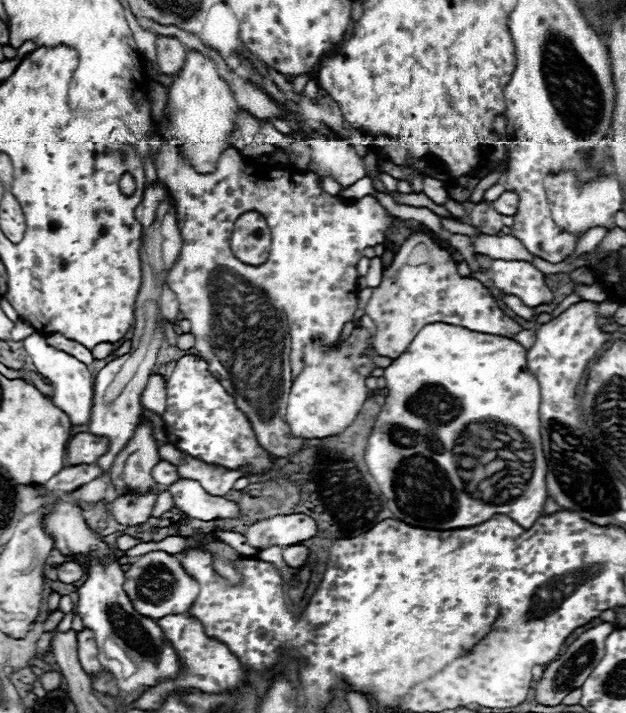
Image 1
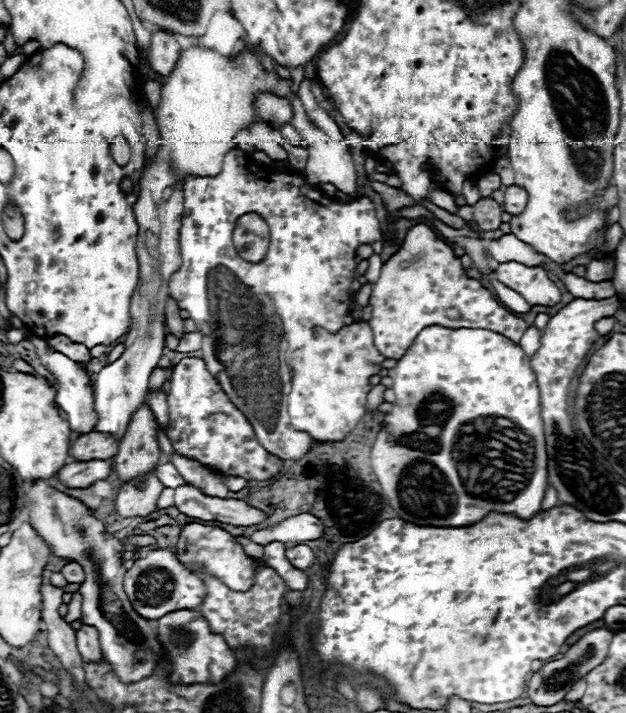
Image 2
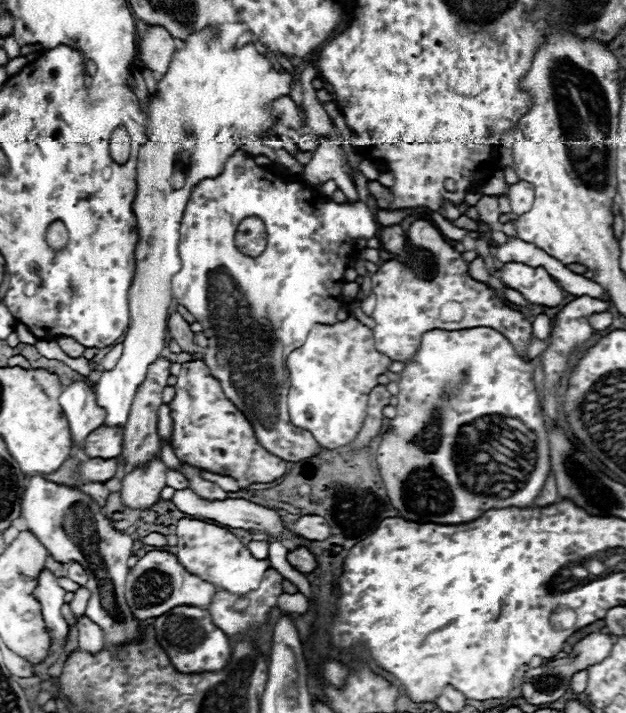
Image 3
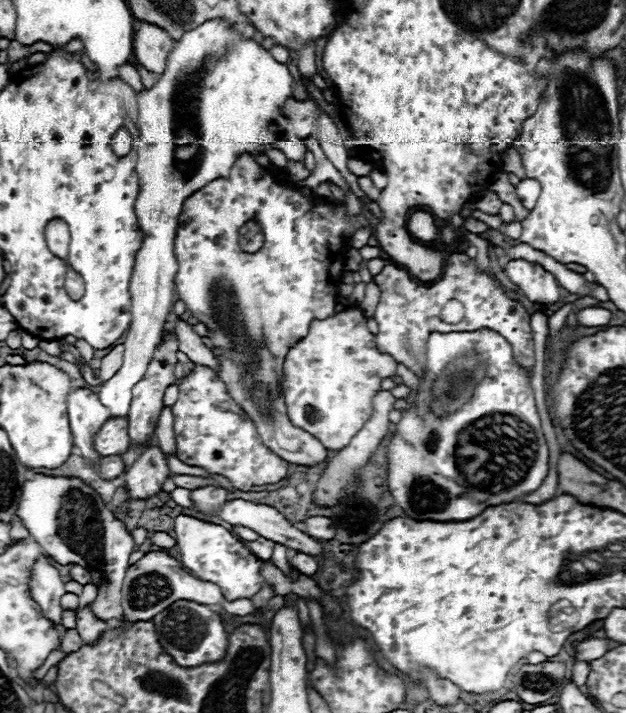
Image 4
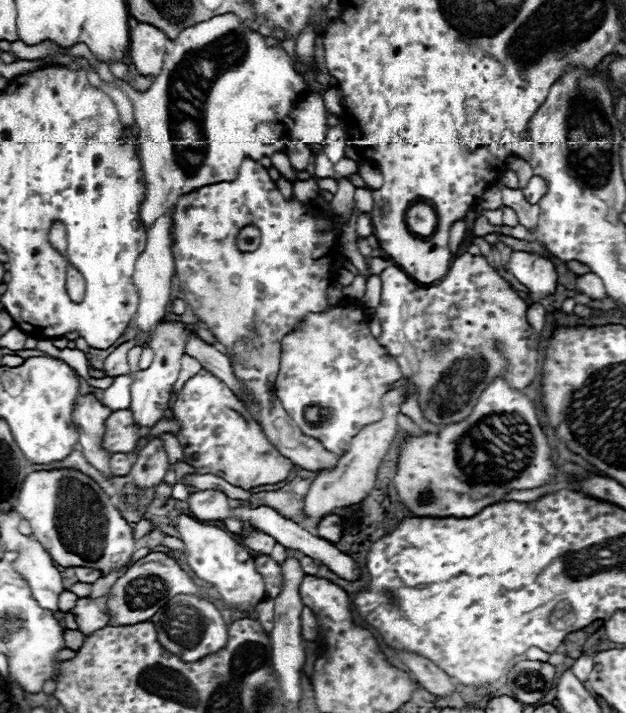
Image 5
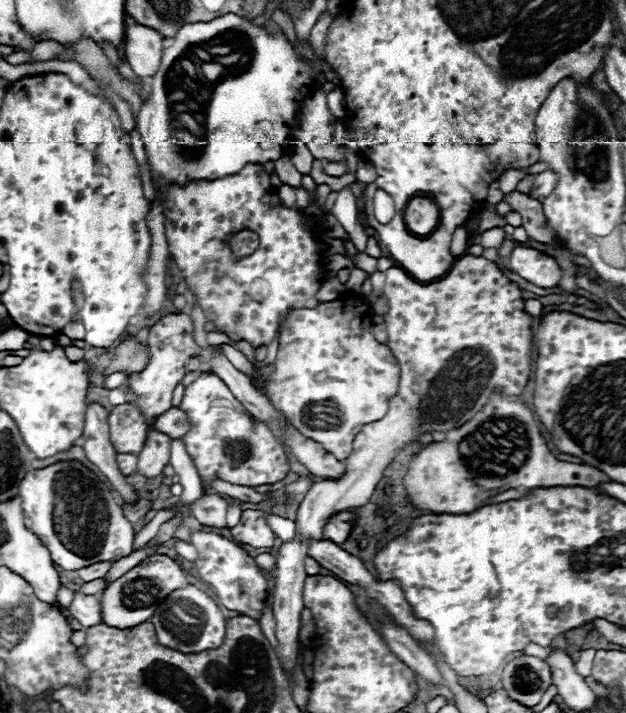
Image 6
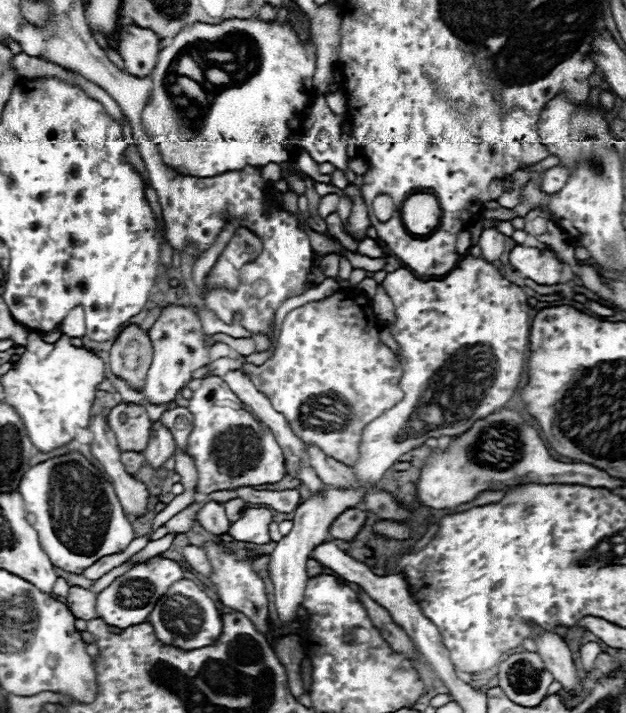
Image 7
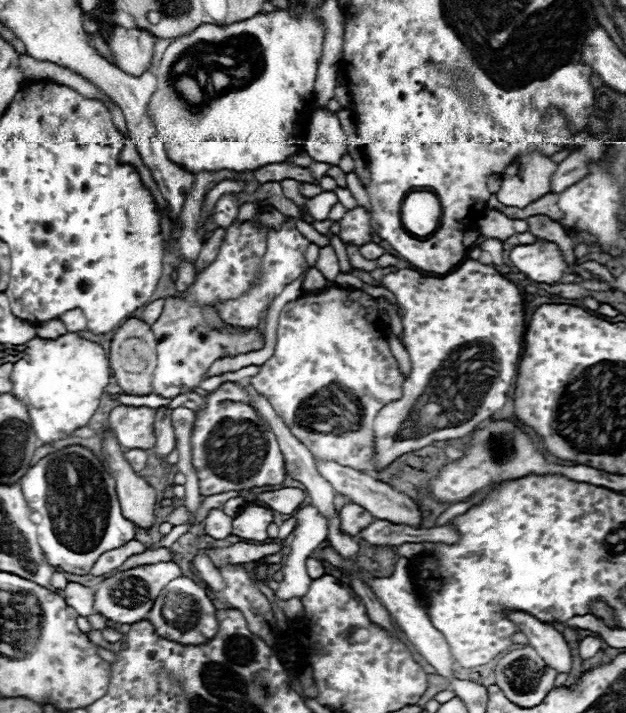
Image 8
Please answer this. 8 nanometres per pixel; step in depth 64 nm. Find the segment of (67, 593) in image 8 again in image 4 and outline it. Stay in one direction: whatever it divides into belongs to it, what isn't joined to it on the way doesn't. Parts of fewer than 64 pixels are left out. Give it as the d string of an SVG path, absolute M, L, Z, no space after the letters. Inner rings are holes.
M90 604L76 610L76 630L78 630L84 644L94 642L106 628L108 628L108 622L96 618Z

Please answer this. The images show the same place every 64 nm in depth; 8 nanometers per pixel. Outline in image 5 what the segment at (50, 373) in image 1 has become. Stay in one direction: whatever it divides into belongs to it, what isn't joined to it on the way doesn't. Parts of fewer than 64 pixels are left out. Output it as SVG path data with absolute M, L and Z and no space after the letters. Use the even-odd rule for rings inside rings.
M78 400L78 406L74 410L74 422L78 426L78 442L80 452L86 456L86 460L98 468L108 480L116 478L110 470L110 452L102 446L102 438L106 432L106 420L112 414L108 406L104 406L100 400Z

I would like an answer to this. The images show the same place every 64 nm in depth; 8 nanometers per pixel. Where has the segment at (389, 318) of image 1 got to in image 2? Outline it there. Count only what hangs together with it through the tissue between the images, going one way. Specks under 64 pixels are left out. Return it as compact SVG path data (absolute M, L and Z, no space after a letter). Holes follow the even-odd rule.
M424 222L412 226L406 232L396 258L390 258L382 266L378 282L372 284L370 306L374 346L378 352L390 352L390 358L394 360L404 356L422 328L434 324L444 328L486 328L510 338L514 344L518 344L522 334L530 328L520 316L496 300L488 288L484 288L478 280L468 278L460 258L444 240L440 240L438 232L434 232L434 228ZM446 308L458 308L460 320L446 318Z

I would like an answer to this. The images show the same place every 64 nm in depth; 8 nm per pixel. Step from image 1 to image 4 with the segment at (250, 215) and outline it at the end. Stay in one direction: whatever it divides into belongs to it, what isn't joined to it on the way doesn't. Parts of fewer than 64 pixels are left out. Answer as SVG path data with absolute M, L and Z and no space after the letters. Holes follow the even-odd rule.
M252 220L246 222L240 228L238 234L240 234L238 236L238 244L240 244L240 248L244 252L256 252L256 250L260 250L260 246L264 242L264 234L262 234L262 230L260 230L260 226L256 222L252 222Z

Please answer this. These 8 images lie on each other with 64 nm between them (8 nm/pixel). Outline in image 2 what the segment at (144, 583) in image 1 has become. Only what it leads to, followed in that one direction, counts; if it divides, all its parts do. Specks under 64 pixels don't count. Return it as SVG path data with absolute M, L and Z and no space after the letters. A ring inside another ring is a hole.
M150 550L144 558L138 558L126 572L124 590L128 594L128 600L132 602L132 608L148 620L158 620L172 610L196 608L206 596L204 582L186 566L180 566L180 560L172 550Z

